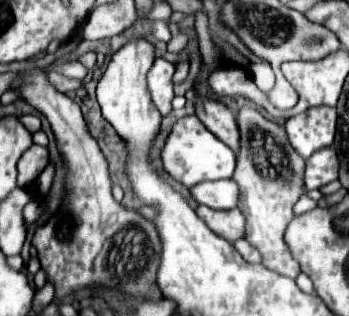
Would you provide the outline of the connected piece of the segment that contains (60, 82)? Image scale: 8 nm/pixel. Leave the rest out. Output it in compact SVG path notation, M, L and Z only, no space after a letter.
M49 72L49 78L47 78L59 92L69 92L69 90L77 90L81 86L81 80L71 80L71 78L65 78L57 72Z

